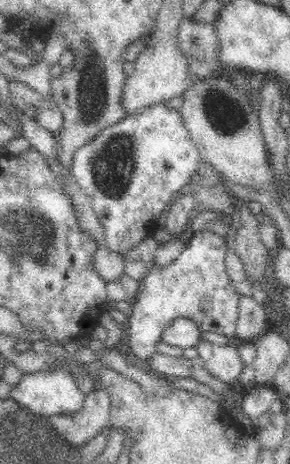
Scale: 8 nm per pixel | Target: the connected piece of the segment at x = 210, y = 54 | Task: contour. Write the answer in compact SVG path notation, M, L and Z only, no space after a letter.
M192 16L180 21L177 43L196 78L206 79L221 67L217 42L214 22L196 23Z

